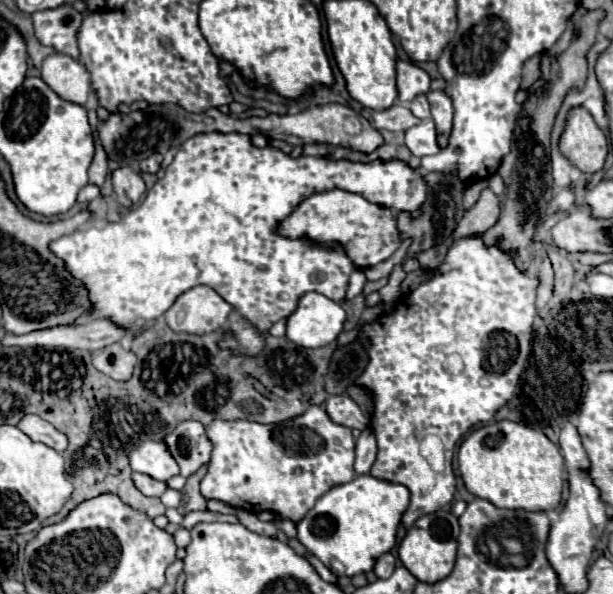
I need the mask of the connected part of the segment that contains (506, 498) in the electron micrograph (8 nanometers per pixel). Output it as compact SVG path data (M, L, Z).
M502 420L492 426L482 426L468 434L468 438L460 444L458 450L458 464L460 476L466 484L466 490L482 500L490 500L498 508L510 510L526 510L526 512L550 512L556 510L560 504L562 492L562 454L560 448L548 440L548 436L540 430L532 430L528 426Z

